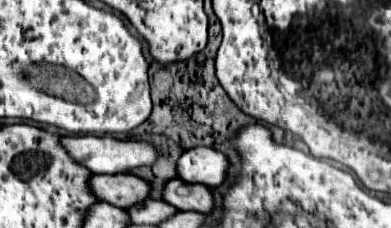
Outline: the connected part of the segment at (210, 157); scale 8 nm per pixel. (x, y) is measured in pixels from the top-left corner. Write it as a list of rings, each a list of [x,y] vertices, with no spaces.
[[[194,147],[182,153],[176,171],[182,181],[216,187],[224,181],[226,167],[228,161],[222,153],[206,147]]]

